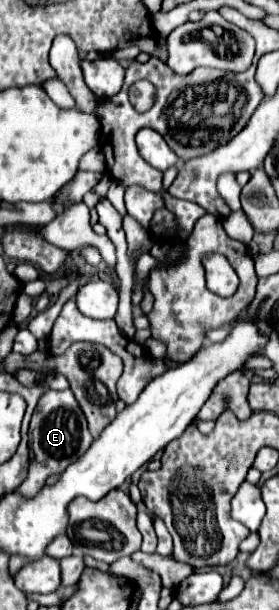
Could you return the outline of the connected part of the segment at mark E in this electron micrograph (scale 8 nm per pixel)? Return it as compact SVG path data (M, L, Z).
M48 389L38 399L38 405L30 421L30 469L28 469L28 477L18 487L18 493L22 497L34 497L50 475L62 473L70 463L74 463L90 447L92 441L94 439L88 431L86 417L78 401L74 399L74 393L70 389L66 391Z

